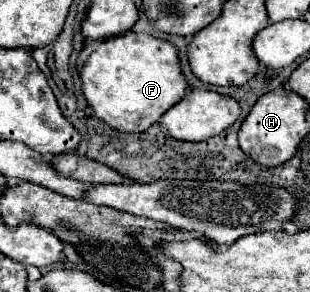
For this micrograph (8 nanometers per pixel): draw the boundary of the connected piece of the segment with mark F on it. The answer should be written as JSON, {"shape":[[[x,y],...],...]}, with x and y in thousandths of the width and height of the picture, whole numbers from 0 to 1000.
{"shape":[[[403,110],[371,130],[294,144],[255,185],[255,253],[268,322],[306,397],[390,452],[461,452],[500,425],[603,315],[584,247],[577,171],[481,116]]]}

